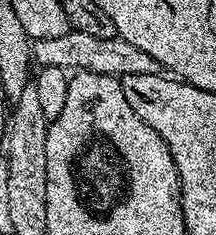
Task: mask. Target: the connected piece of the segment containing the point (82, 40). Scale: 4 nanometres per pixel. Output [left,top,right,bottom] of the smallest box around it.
[34,29,162,78]

